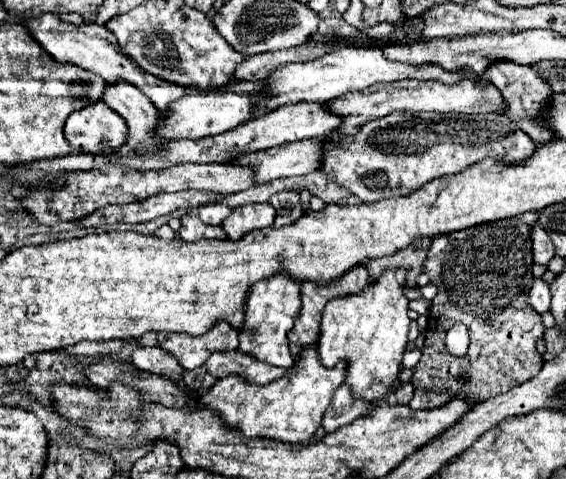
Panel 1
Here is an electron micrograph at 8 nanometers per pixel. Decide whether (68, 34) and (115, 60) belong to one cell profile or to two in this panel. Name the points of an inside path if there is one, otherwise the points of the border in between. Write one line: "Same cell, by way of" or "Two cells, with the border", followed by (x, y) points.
Same cell, by way of (89, 43)

